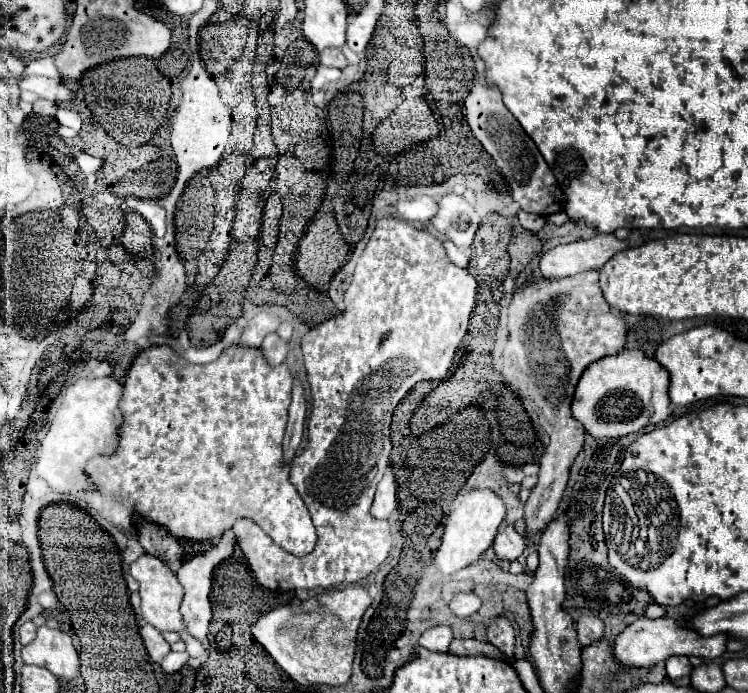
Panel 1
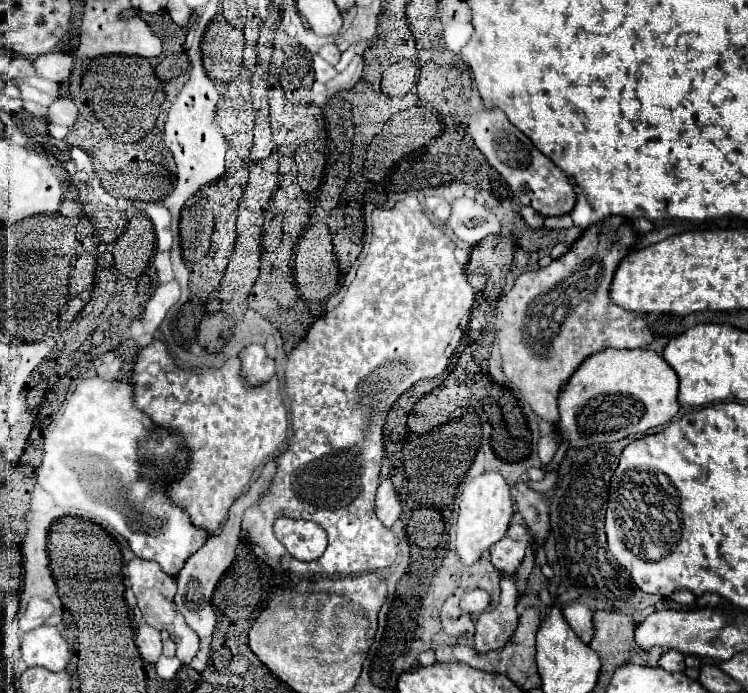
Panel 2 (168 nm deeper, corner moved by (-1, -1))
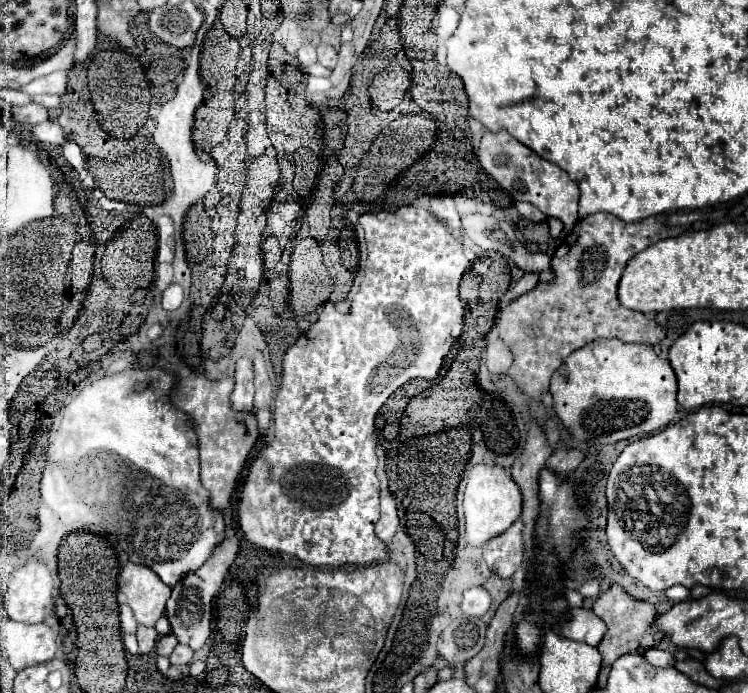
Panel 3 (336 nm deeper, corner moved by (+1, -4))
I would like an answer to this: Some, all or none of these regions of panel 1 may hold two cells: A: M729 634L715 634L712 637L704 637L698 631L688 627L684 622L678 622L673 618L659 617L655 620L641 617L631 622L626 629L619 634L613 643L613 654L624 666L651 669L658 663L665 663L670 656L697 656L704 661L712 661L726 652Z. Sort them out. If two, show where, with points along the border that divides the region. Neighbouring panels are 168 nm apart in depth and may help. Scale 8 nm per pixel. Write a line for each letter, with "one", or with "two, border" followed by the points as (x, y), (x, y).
A: one

